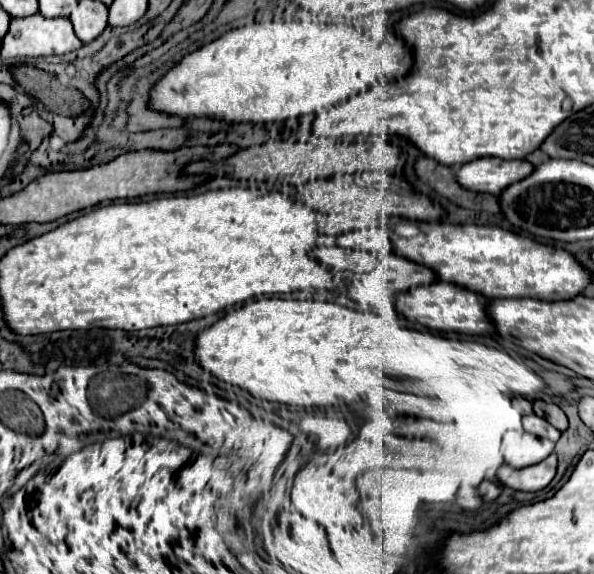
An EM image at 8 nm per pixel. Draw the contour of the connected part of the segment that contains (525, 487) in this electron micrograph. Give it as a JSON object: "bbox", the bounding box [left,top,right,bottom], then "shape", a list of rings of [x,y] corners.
{"bbox":[497,456,557,492],"shape":[[[549,456],[533,466],[527,468],[511,468],[507,464],[497,468],[497,480],[513,490],[523,490],[523,492],[537,492],[541,488],[545,488],[553,476],[555,476],[555,466],[557,466],[557,458]]]}

